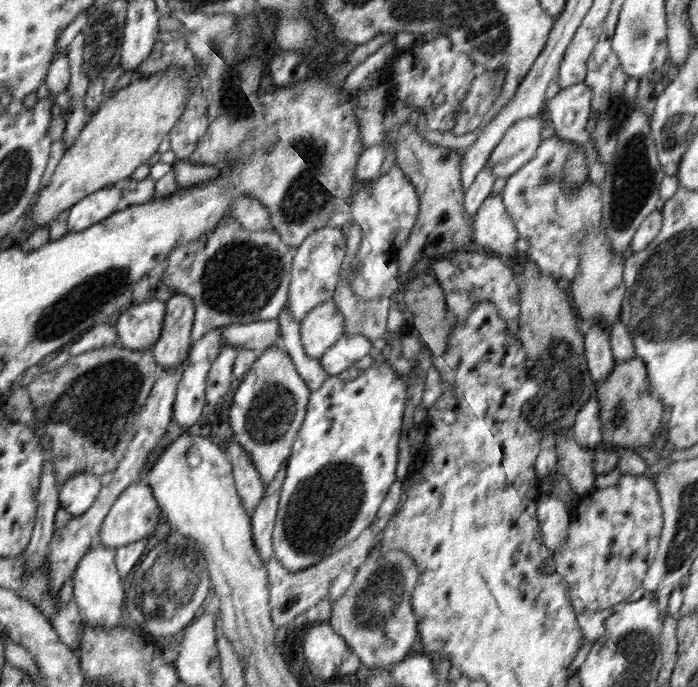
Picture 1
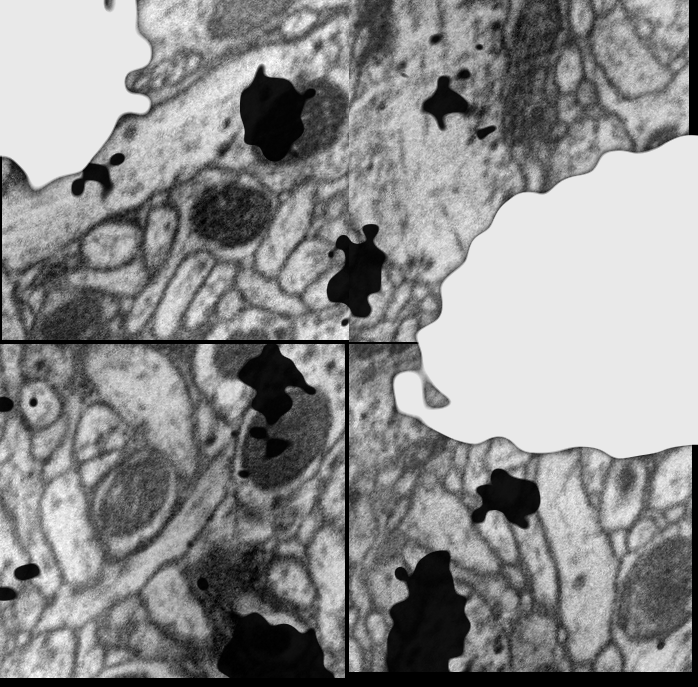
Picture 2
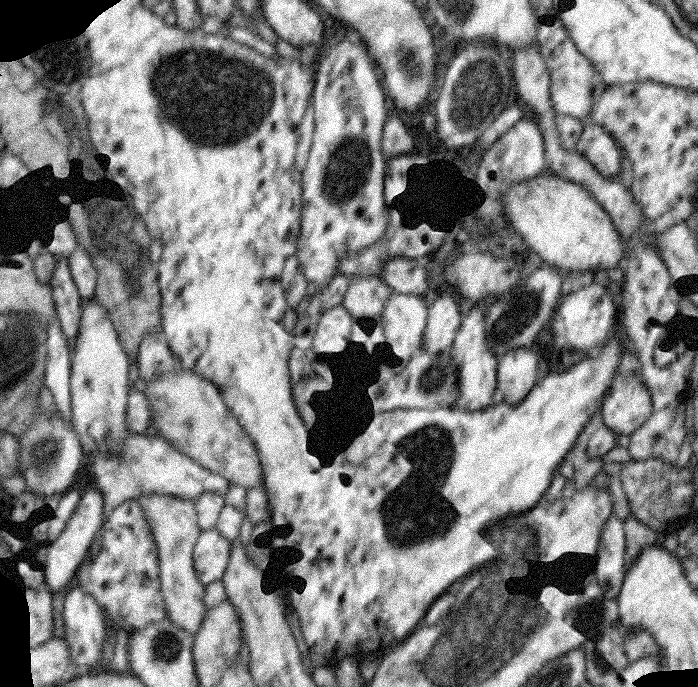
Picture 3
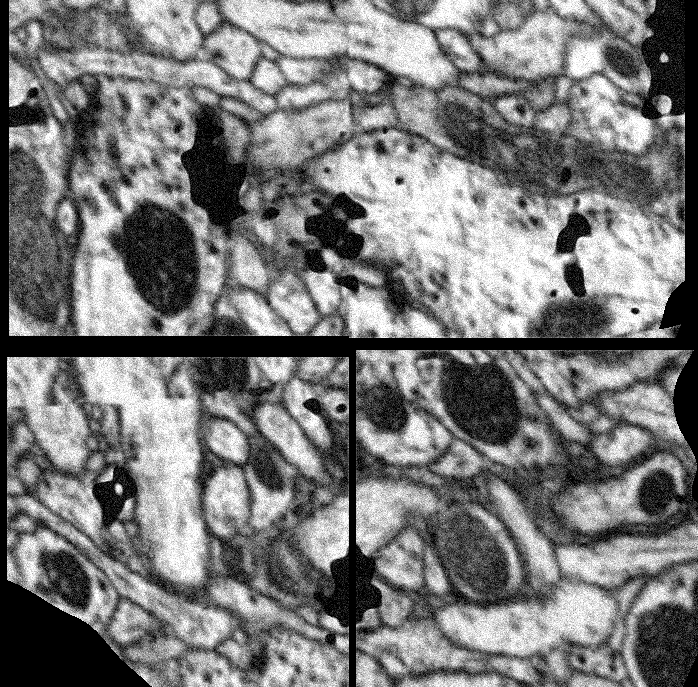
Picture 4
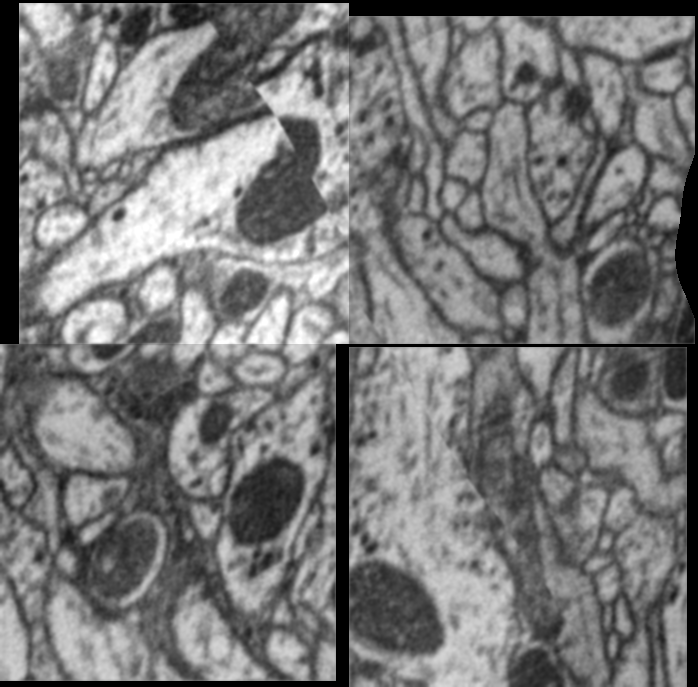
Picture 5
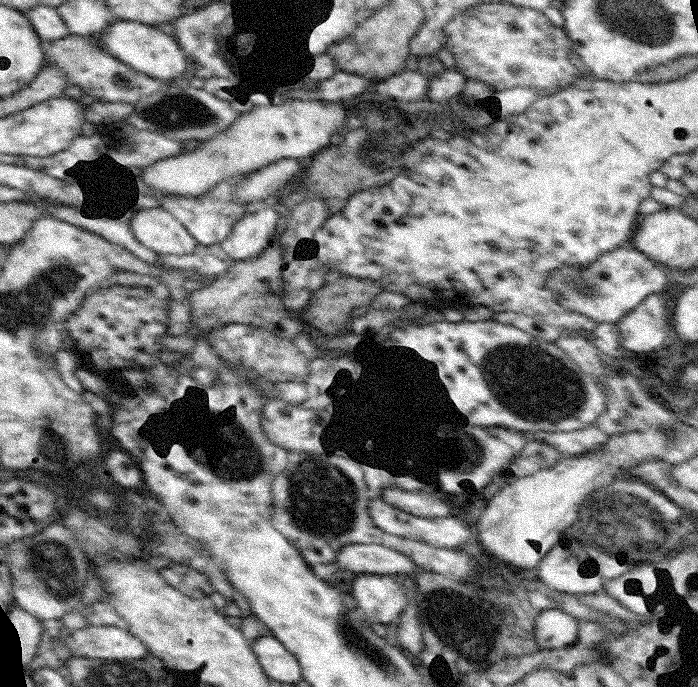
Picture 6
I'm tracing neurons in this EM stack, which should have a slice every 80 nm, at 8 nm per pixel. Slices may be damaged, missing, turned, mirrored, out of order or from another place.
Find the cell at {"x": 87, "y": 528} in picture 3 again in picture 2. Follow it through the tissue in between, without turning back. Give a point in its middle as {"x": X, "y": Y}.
{"x": 687, "y": 467}

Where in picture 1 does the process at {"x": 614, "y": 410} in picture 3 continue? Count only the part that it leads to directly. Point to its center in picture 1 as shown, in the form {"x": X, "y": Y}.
{"x": 92, "y": 210}

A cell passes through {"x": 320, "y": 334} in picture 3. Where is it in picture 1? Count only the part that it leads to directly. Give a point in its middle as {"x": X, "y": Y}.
{"x": 349, "y": 348}

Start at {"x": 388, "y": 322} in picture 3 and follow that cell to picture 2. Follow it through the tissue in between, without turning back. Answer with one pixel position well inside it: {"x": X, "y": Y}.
{"x": 289, "y": 229}

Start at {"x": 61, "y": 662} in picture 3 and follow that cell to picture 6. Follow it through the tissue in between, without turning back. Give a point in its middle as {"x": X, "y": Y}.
{"x": 47, "y": 23}

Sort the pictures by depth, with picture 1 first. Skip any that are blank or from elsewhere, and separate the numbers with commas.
1, 6, 2, 4, 5, 3

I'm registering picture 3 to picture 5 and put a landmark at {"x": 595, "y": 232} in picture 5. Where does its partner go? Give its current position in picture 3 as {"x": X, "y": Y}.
{"x": 77, "y": 507}

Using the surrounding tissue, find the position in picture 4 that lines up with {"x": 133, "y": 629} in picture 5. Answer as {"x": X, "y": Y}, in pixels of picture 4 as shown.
{"x": 538, "y": 573}

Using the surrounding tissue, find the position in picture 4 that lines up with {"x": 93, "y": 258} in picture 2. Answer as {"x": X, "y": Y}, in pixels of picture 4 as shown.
{"x": 233, "y": 518}

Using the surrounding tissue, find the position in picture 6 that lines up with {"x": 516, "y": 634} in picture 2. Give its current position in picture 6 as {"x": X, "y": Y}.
{"x": 347, "y": 186}

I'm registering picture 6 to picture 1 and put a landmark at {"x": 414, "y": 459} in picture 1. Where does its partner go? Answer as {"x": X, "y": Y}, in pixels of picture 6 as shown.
{"x": 468, "y": 302}

